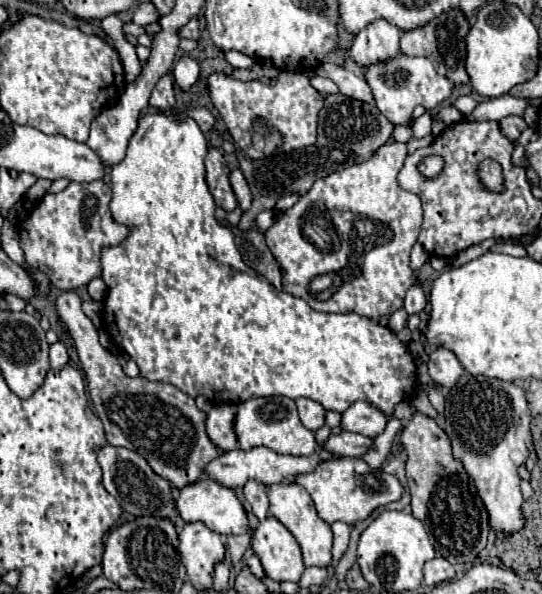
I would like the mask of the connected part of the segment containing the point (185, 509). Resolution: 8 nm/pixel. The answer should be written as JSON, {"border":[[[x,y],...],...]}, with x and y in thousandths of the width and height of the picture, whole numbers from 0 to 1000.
{"border":[[[386,803],[363,806],[360,813],[349,813],[349,816],[341,816],[338,823],[327,823],[323,833],[327,833],[327,837],[323,837],[327,864],[334,867],[334,874],[338,874],[341,880],[349,880],[349,877],[375,877],[389,894],[397,894],[397,897],[404,897],[404,901],[452,897],[452,894],[459,891],[456,864],[452,864],[445,843],[437,840],[434,827],[408,820],[400,810],[393,810],[393,806],[386,806]]]}

